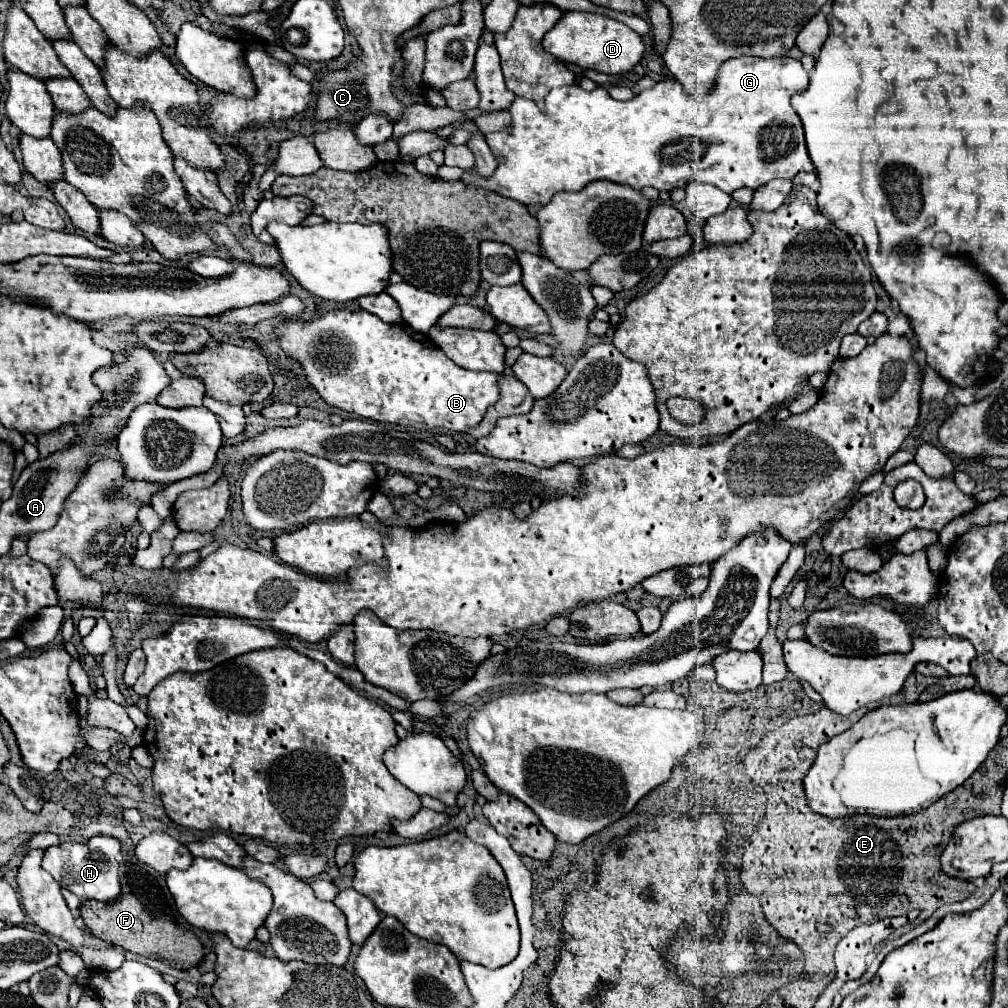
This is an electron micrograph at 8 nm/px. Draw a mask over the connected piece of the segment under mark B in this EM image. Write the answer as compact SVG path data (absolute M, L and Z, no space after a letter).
M334 309L334 311L328 311L324 313L322 317L316 317L312 321L300 321L300 319L288 319L280 325L276 325L274 329L278 341L280 341L280 347L282 351L296 359L302 369L304 369L304 375L306 375L306 381L312 389L318 391L318 395L330 405L330 407L336 407L336 409L342 409L342 411L348 411L348 413L356 413L358 417L364 417L364 419L374 419L374 421L382 421L382 423L396 423L396 425L402 425L402 427L414 427L414 429L446 429L446 431L452 431L452 433L468 433L472 427L476 427L486 409L490 405L494 405L498 399L500 399L500 389L498 389L498 379L502 379L502 373L476 373L476 371L468 371L468 369L462 369L458 367L452 359L448 359L426 335L418 335L418 331L414 331L410 325L406 323L384 323L380 321L378 317L370 315L368 311L364 309Z

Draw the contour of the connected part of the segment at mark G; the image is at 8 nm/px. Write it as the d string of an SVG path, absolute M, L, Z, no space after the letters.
M732 57L722 63L716 87L704 97L686 95L676 79L658 81L630 101L612 99L604 87L596 87L594 91L584 91L580 85L558 87L548 93L544 111L528 99L516 97L508 109L512 113L512 127L486 135L498 159L496 173L492 177L480 177L474 169L466 169L462 181L496 191L524 205L546 205L554 193L580 191L594 179L608 179L634 189L656 187L658 191L684 189L688 183L700 181L716 185L728 195L740 187L758 189L772 179L794 179L800 171L814 171L802 121L792 107L792 95L808 87L809 76L802 63L792 57Z

